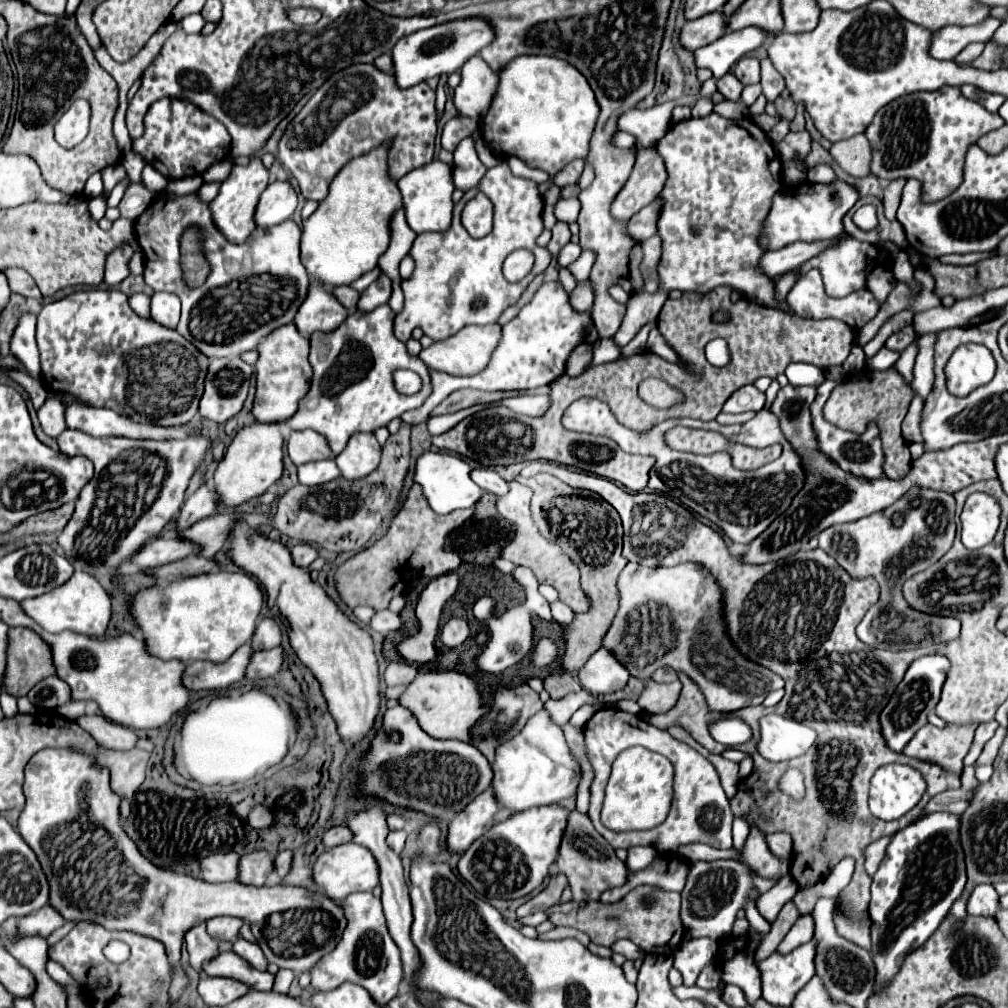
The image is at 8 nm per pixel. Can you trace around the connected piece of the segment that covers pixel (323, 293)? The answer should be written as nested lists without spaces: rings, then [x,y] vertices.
[[[312,282],[306,300],[298,308],[298,314],[294,318],[294,324],[298,326],[302,336],[310,336],[316,330],[330,332],[338,328],[344,318],[348,316],[348,310],[326,290],[322,284]]]

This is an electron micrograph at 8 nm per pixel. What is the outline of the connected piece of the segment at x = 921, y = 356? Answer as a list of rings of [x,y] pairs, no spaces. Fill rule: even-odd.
[[[920,334],[916,344],[918,344],[918,354],[916,354],[916,362],[914,362],[914,380],[912,380],[912,390],[926,398],[932,390],[934,384],[934,334]]]

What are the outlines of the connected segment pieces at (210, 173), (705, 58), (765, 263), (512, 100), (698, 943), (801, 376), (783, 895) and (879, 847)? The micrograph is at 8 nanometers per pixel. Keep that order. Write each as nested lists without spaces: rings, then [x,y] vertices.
[[[216,162],[214,166],[210,166],[210,170],[206,170],[206,174],[202,174],[204,182],[222,182],[228,174],[230,174],[230,168],[232,168],[232,162]]]
[[[744,28],[738,32],[728,32],[716,42],[694,50],[696,68],[712,70],[714,78],[722,78],[728,70],[746,54],[758,48],[766,40],[766,32],[758,28]]]
[[[826,240],[826,242],[812,242],[812,244],[806,244],[806,242],[796,242],[796,244],[790,244],[782,250],[776,250],[776,252],[766,252],[762,254],[760,258],[760,270],[766,272],[768,276],[776,276],[776,274],[782,274],[782,272],[788,272],[792,270],[794,266],[800,266],[804,264],[806,260],[810,260],[812,256],[816,256],[818,252],[822,252],[828,244],[832,244],[834,240]]]
[[[518,56],[514,58],[514,62],[504,66],[498,72],[498,76],[500,76],[500,86],[494,104],[490,106],[488,114],[480,120],[482,138],[496,154],[518,156],[528,166],[546,170],[550,176],[554,176],[570,160],[586,156],[588,142],[598,118],[598,104],[590,84],[574,66],[562,62],[560,58]]]
[[[710,938],[682,940],[674,952],[674,968],[684,976],[684,986],[694,986],[704,966],[714,962],[718,942]]]
[[[790,364],[786,368],[786,378],[790,384],[794,386],[820,386],[822,380],[824,380],[824,374],[818,366],[812,366],[812,364]]]
[[[786,874],[786,878],[782,878],[774,888],[756,896],[756,908],[768,922],[772,922],[778,916],[780,908],[788,900],[792,900],[796,892],[798,892],[798,888],[796,888],[794,878],[790,874]]]
[[[884,836],[884,838],[880,838],[880,840],[874,841],[866,847],[864,851],[864,866],[870,876],[878,870],[880,862],[882,862],[882,858],[884,858],[884,854],[886,854],[886,846],[890,844],[890,838],[892,838],[892,836]]]

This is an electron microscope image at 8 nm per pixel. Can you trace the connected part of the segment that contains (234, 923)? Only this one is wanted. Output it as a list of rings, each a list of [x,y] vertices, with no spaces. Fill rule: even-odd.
[[[218,916],[218,918],[206,920],[206,930],[214,940],[234,940],[240,926],[242,926],[242,920],[232,916]]]

